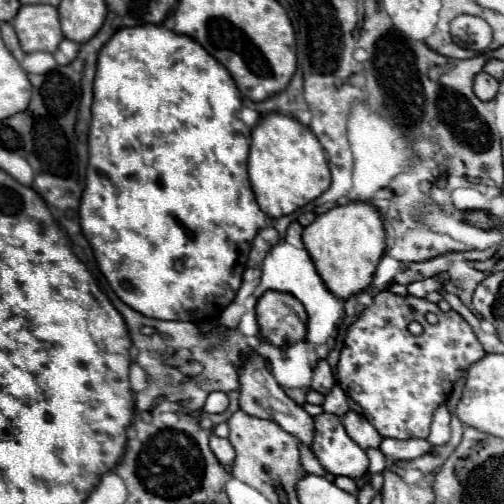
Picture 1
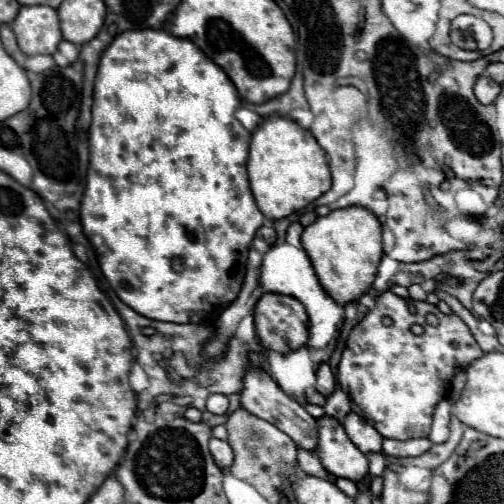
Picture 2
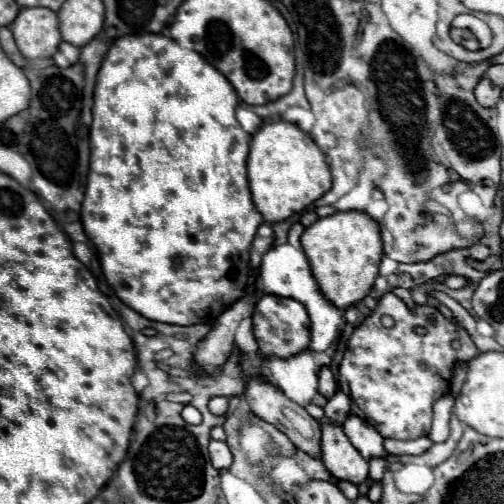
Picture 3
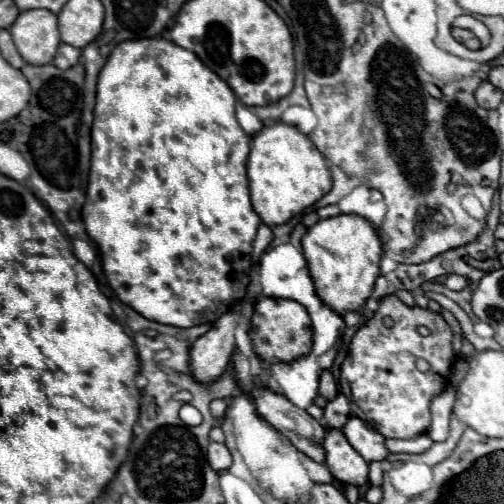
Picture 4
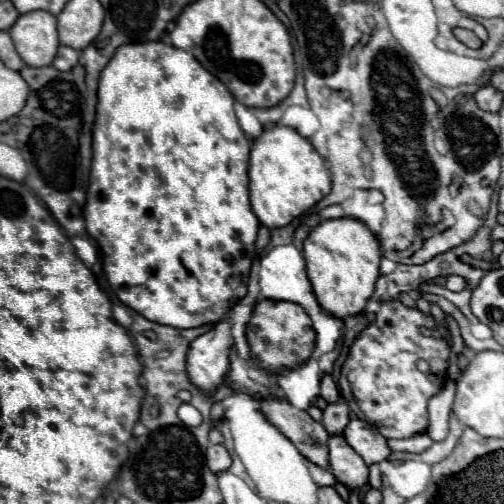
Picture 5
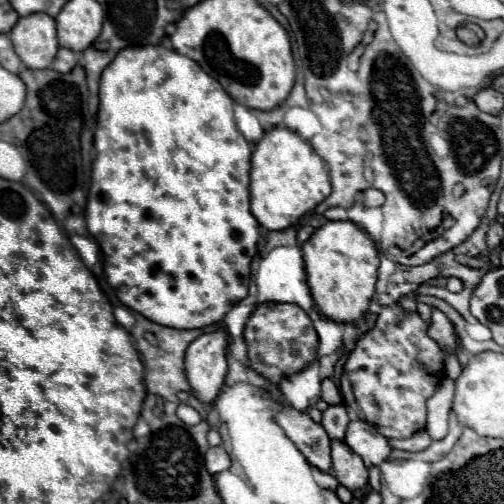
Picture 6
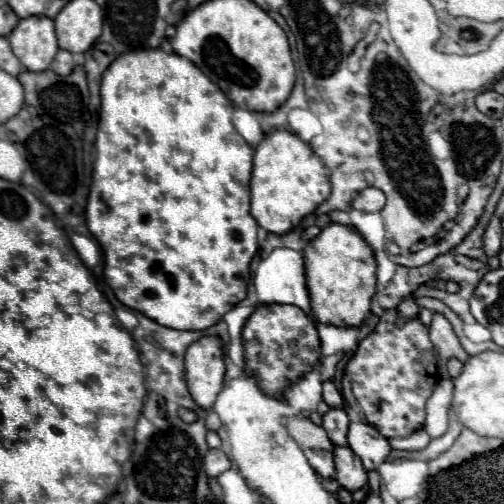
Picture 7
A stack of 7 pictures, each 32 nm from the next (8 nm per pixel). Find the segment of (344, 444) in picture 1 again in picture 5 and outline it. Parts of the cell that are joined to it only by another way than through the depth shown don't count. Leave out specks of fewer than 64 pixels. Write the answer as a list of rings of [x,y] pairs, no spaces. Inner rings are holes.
[[[332,436],[328,440],[330,448],[330,472],[348,490],[358,490],[368,482],[368,466],[364,460],[348,446],[342,436]]]

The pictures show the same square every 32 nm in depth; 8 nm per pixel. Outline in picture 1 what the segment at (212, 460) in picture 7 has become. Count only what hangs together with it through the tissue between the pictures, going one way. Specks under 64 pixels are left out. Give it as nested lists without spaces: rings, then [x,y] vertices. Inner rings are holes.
[[[212,436],[210,438],[210,450],[214,452],[216,460],[222,464],[222,466],[230,466],[232,460],[234,460],[234,448],[230,446],[230,442],[226,438],[218,438],[218,436]]]

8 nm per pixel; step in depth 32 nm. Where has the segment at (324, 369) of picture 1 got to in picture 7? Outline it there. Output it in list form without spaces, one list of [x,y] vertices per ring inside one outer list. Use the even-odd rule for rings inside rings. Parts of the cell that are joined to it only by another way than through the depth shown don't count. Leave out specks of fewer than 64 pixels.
[[[324,382],[324,402],[330,406],[330,408],[344,408],[344,400],[342,400],[342,394],[336,390],[336,386],[332,382]]]

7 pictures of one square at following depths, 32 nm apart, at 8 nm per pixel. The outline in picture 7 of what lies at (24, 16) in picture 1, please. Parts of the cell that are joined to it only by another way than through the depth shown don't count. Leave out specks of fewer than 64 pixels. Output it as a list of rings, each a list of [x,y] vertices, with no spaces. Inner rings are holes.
[[[30,16],[18,22],[8,34],[12,52],[30,72],[48,70],[56,52],[58,42],[54,34],[54,22],[46,16]]]

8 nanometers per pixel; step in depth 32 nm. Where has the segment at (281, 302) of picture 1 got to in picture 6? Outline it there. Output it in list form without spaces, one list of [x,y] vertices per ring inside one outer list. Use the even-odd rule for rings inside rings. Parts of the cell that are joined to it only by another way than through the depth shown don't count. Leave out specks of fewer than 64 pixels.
[[[258,304],[246,324],[244,340],[248,348],[250,368],[264,376],[268,384],[276,388],[280,388],[284,378],[294,376],[316,362],[318,354],[318,334],[314,330],[314,324],[310,316],[296,304]]]

